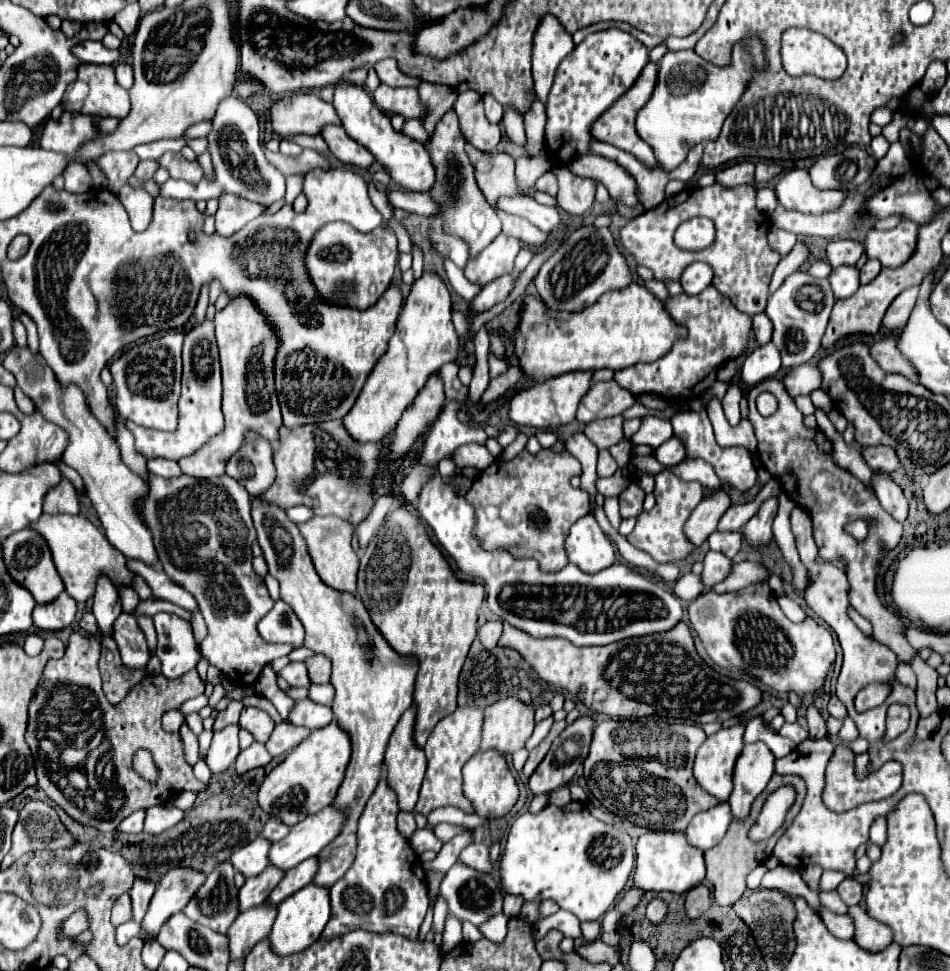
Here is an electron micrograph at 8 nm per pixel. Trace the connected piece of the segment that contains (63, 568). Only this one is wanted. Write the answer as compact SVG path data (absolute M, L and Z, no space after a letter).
M43 514L29 528L39 532L45 538L45 542L53 554L53 564L59 570L59 576L65 584L65 592L69 596L73 596L77 602L85 602L85 600L93 598L95 582L97 582L99 574L107 574L115 586L131 584L135 574L127 570L127 566L125 566L127 558L119 550L113 550L113 546L109 546L109 542L105 542L105 534L99 528L95 528L87 518Z

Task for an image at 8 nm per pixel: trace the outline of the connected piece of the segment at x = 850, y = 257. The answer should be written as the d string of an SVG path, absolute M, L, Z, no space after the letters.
M831 240L827 244L827 260L831 266L841 266L841 264L855 266L863 252L865 252L863 244L855 240Z

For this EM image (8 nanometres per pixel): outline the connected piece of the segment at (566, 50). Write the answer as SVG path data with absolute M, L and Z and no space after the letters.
M545 16L537 28L533 44L533 80L535 80L535 92L543 104L553 86L559 62L567 54L571 54L573 48L575 44L571 36L565 30L561 30L559 22L553 16Z

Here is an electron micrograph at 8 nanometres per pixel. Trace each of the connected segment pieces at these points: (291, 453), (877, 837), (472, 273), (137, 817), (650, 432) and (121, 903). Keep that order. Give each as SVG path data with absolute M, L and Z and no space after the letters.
M341 420L323 422L323 426L281 426L279 448L275 450L277 476L273 486L263 494L265 500L285 508L305 504L317 516L335 514L349 520L353 526L363 522L375 504L371 476L377 472L381 462L381 442L361 444L345 432Z
M877 818L871 826L871 842L875 846L883 846L887 838L887 820L885 818Z
M499 234L495 242L491 242L477 258L469 258L465 266L465 278L473 284L485 286L491 280L497 280L505 274L513 272L515 256L519 254L519 240Z
M143 809L129 814L129 816L119 824L117 830L119 830L119 832L125 832L125 834L141 832L143 830L143 816L145 816Z
M645 416L641 428L631 436L633 446L649 446L657 450L665 440L673 436L673 428L669 426L669 420L661 420L657 416Z
M121 894L121 898L117 898L117 902L113 904L111 910L111 923L113 926L119 926L123 922L131 920L131 900L129 894Z

